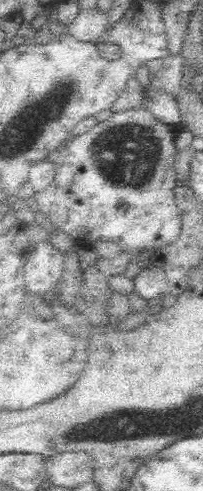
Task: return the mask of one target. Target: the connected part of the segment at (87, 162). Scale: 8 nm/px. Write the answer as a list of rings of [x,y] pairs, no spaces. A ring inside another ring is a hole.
[[[144,107],[113,113],[90,130],[82,130],[80,135],[61,147],[59,159],[55,161],[53,181],[33,195],[37,199],[37,207],[53,225],[65,229],[76,243],[85,242],[87,246],[93,246],[99,240],[109,239],[123,251],[142,251],[157,256],[165,247],[177,243],[184,234],[183,214],[177,190],[174,190],[178,185],[174,168],[174,157],[178,151],[176,134],[175,127],[163,123]]]

